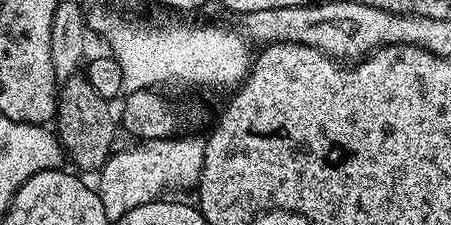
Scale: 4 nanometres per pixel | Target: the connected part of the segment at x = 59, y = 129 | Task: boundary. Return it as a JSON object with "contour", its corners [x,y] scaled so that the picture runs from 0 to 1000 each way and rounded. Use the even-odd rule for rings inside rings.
{"contour":[[[169,333],[137,364],[126,413],[118,573],[140,644],[146,711],[160,716],[169,756],[208,773],[246,702],[257,658],[255,604],[268,591],[268,484],[255,462],[248,436],[215,422],[191,338]]]}

